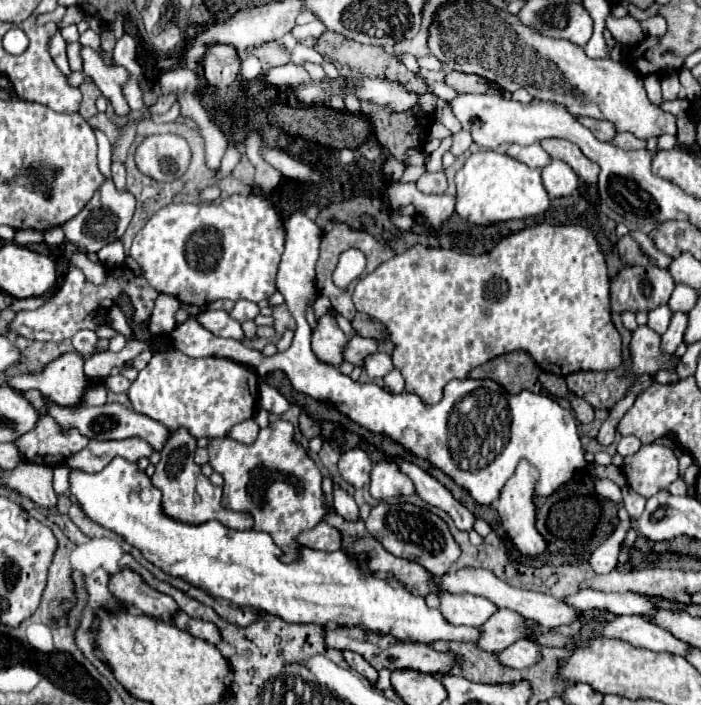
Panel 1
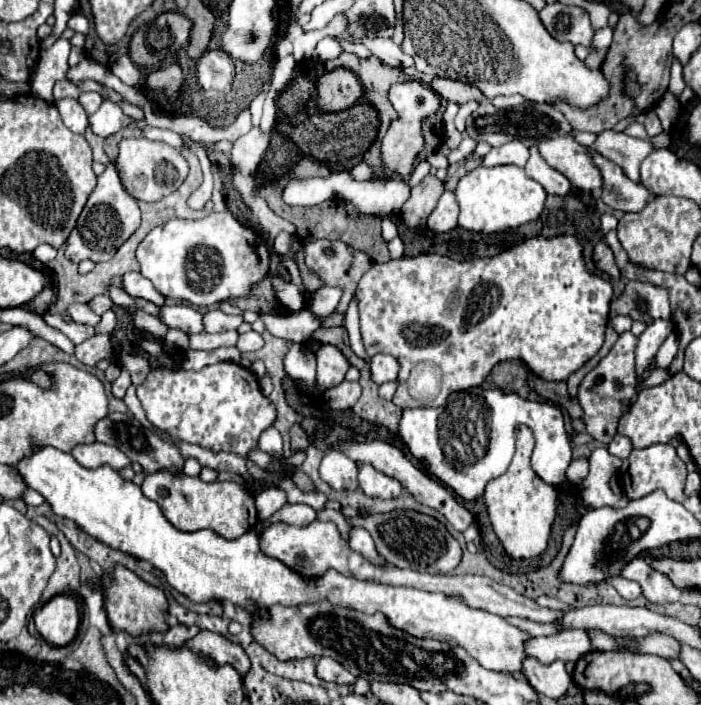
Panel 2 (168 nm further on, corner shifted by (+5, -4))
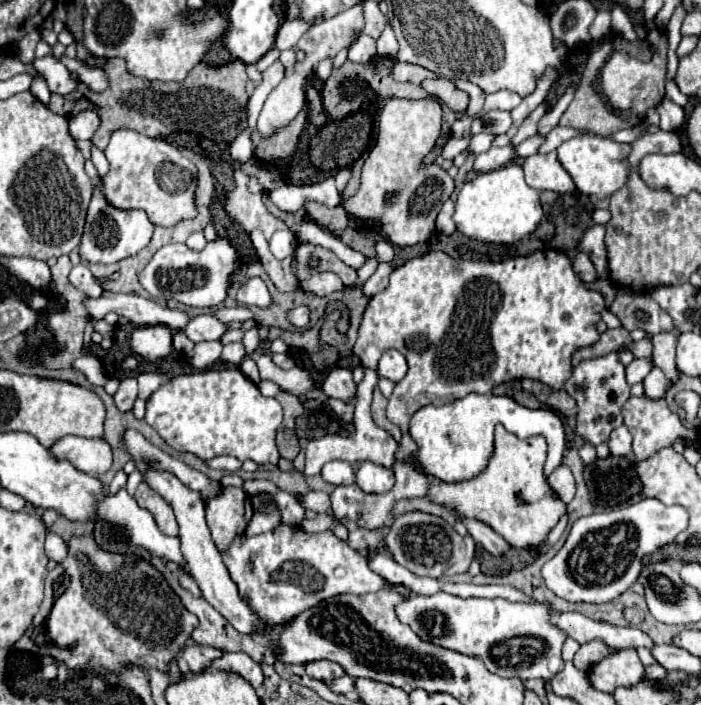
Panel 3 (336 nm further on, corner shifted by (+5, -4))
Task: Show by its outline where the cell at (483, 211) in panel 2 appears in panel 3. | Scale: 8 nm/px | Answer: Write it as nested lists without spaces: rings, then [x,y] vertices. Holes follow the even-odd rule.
[[[507,164],[499,170],[477,174],[473,180],[465,182],[457,196],[453,214],[459,232],[491,244],[509,244],[523,236],[529,236],[537,228],[541,218],[543,208],[539,190],[525,184],[523,168],[519,164]]]

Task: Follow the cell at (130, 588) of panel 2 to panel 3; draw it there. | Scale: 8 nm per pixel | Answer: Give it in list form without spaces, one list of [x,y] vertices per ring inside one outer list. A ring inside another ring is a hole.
[[[93,536],[71,538],[69,554],[61,562],[65,572],[71,578],[69,588],[55,600],[47,620],[33,636],[35,644],[55,644],[59,648],[71,648],[73,654],[87,654],[105,670],[119,672],[123,664],[141,666],[141,668],[157,668],[165,670],[167,662],[175,658],[175,654],[187,644],[191,630],[199,624],[199,620],[185,610],[177,594],[169,588],[161,572],[157,572],[149,562],[141,560],[135,554],[111,554],[103,552]]]

